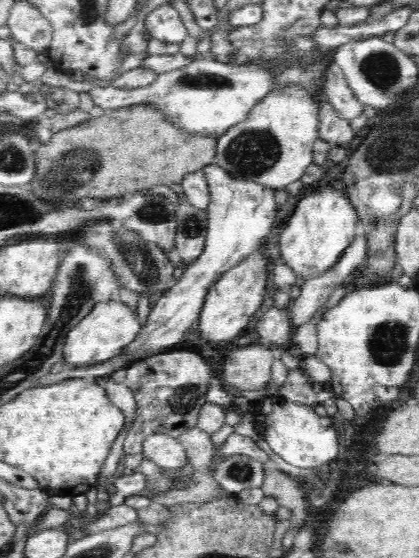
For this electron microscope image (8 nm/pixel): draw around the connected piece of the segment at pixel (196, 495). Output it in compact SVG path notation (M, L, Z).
M194 427L179 434L177 440L182 444L187 453L188 462L192 464L193 474L190 478L168 492L161 495L151 495L151 502L169 507L178 503L208 503L214 499L228 496L229 493L223 490L220 484L214 480L213 468L217 459L215 458L214 443L212 443L211 434Z

